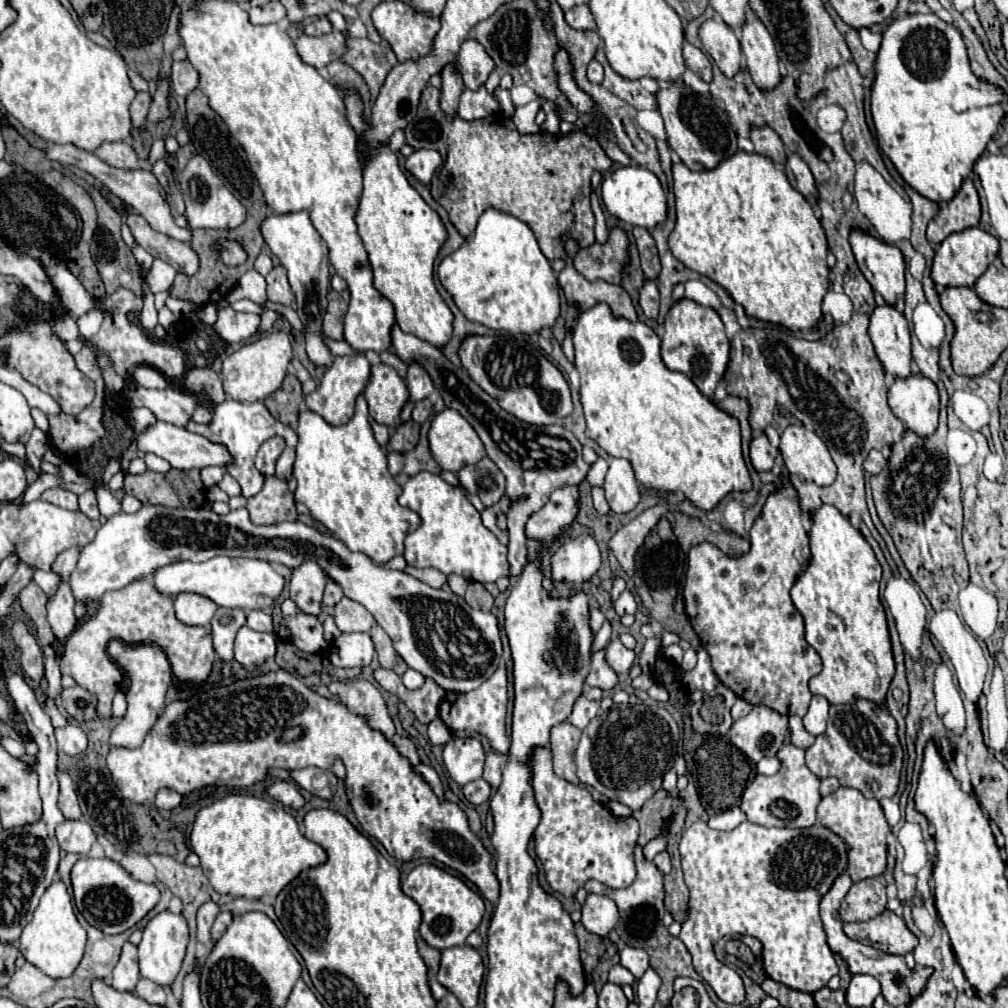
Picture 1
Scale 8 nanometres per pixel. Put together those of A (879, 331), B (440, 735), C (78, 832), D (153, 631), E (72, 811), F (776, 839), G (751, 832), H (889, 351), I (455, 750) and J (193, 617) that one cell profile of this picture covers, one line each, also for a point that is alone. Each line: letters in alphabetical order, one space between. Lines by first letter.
A H
B
C
D
E
F G
I
J

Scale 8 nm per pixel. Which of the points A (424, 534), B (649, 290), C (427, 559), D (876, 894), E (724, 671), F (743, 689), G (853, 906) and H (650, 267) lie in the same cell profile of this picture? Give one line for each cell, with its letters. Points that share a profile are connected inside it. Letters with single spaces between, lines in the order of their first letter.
A C
B
D G
E F
H

